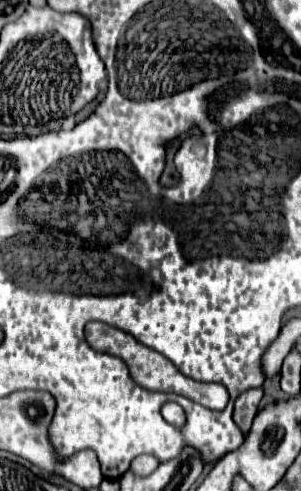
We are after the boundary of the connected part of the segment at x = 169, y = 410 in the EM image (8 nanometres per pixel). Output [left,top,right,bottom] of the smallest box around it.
[162,402,184,426]

